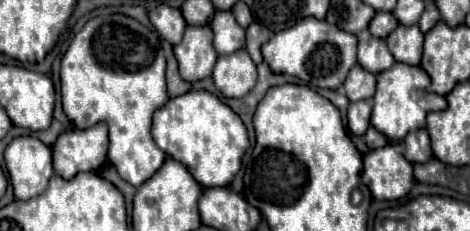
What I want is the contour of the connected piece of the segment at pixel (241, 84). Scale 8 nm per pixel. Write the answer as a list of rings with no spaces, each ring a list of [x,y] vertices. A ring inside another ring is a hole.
[[[245,49],[217,59],[213,69],[215,87],[225,97],[245,97],[257,83],[257,67]]]

